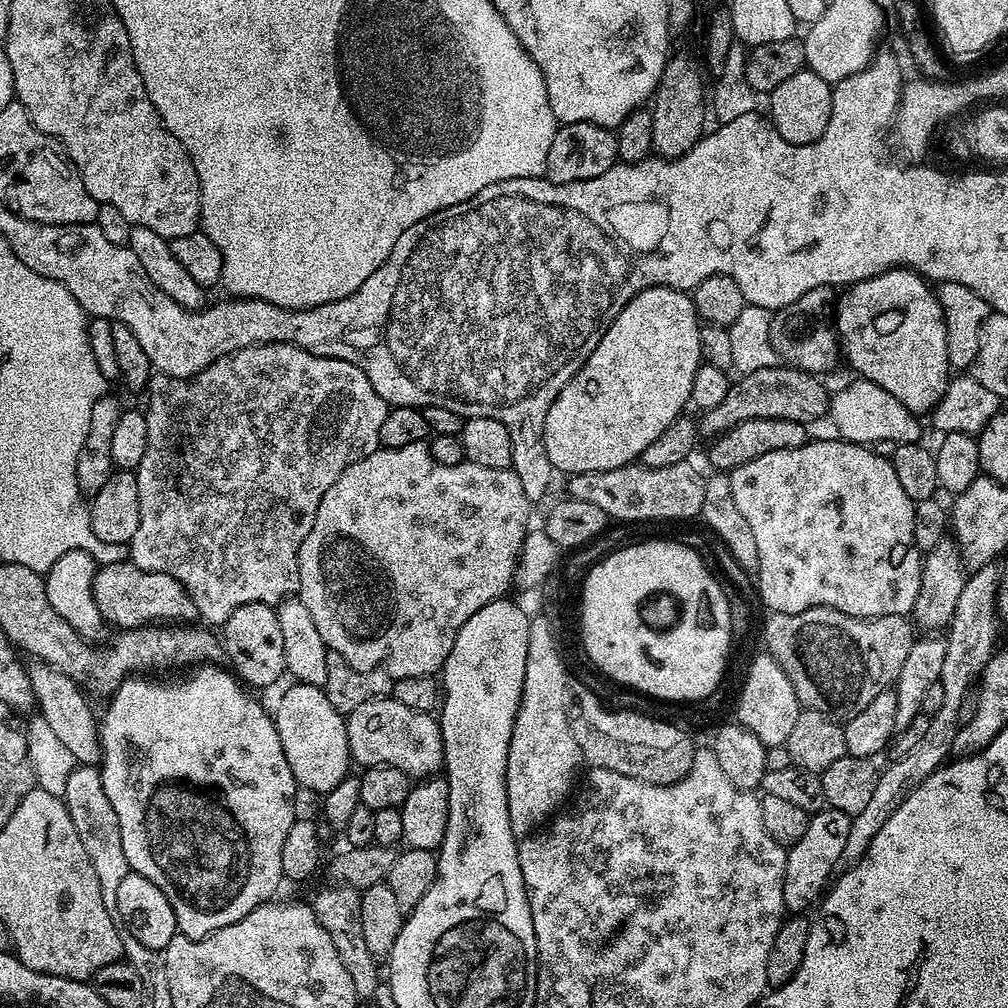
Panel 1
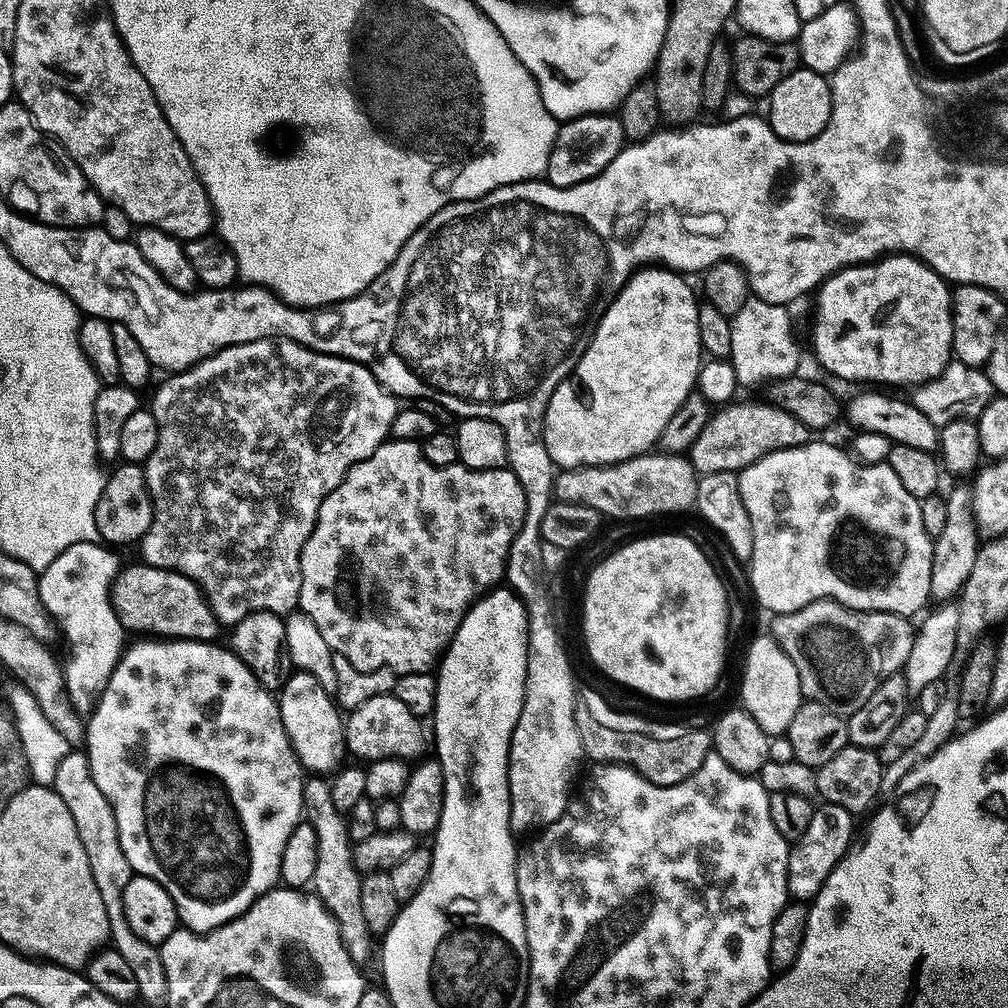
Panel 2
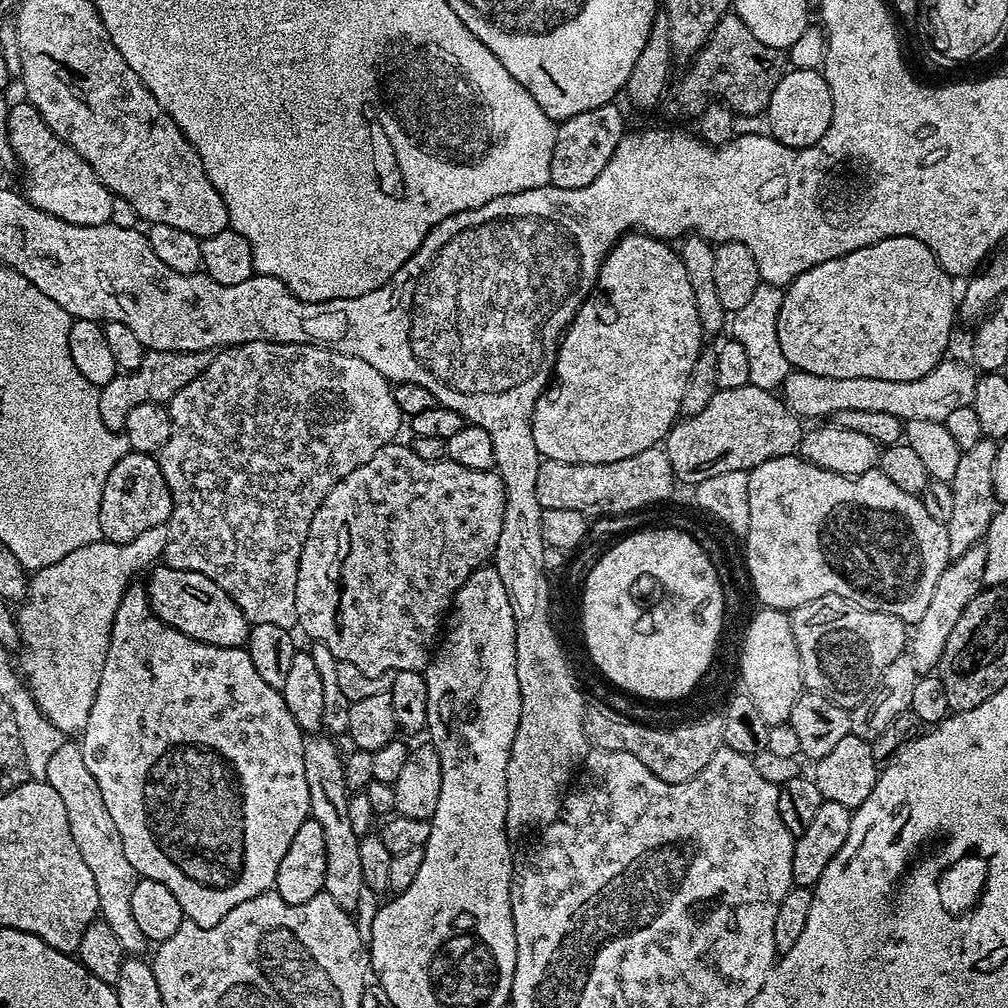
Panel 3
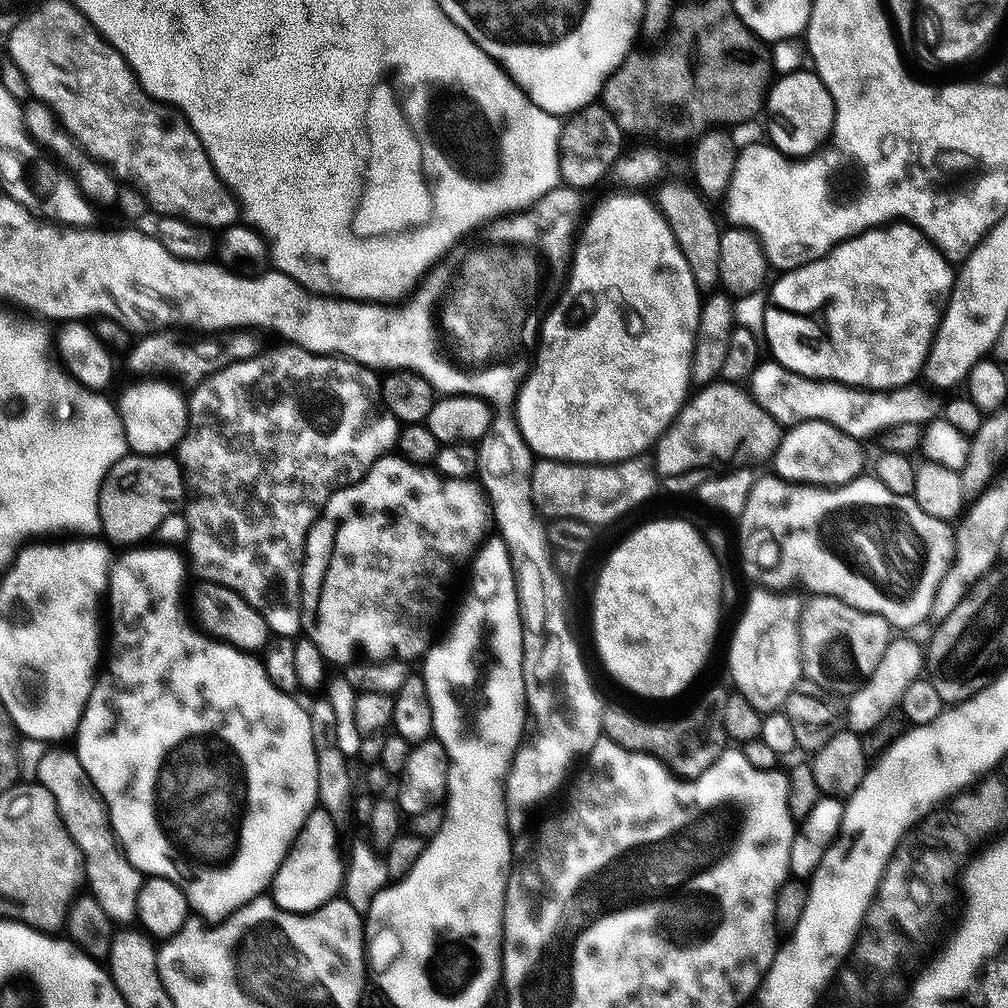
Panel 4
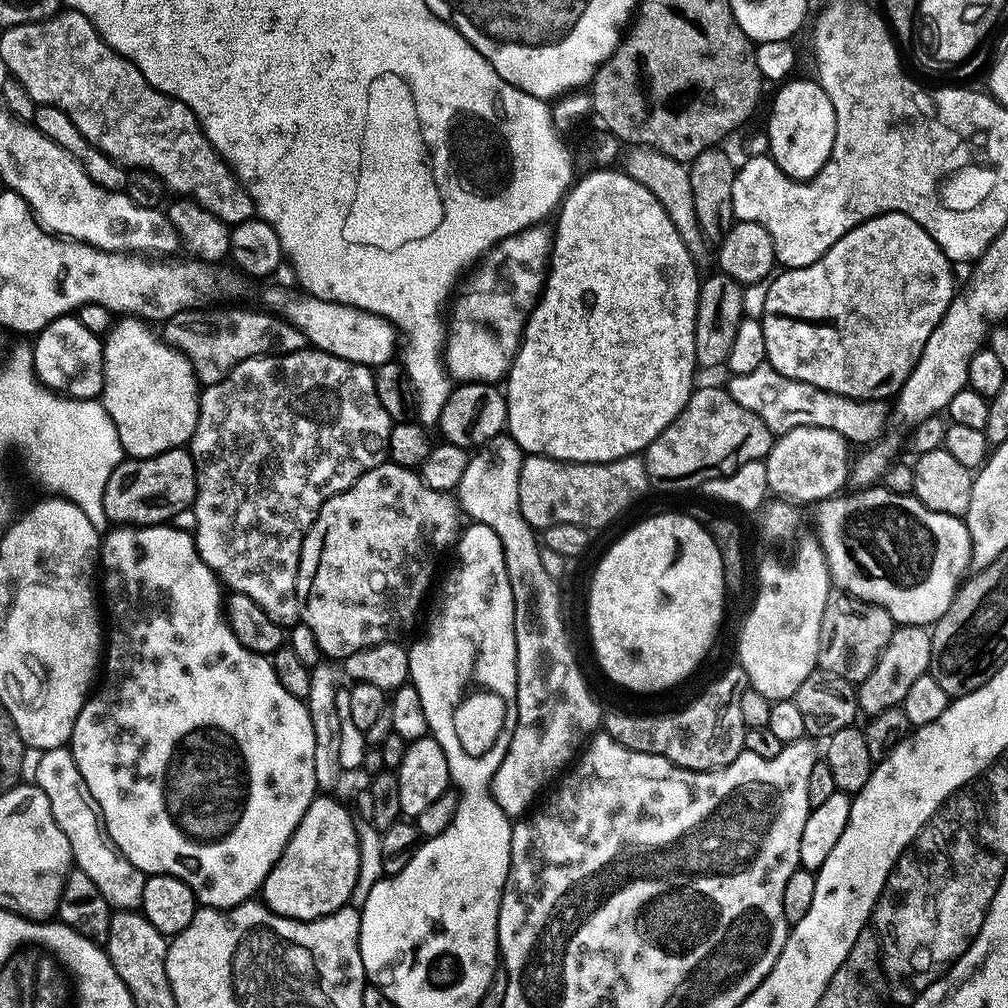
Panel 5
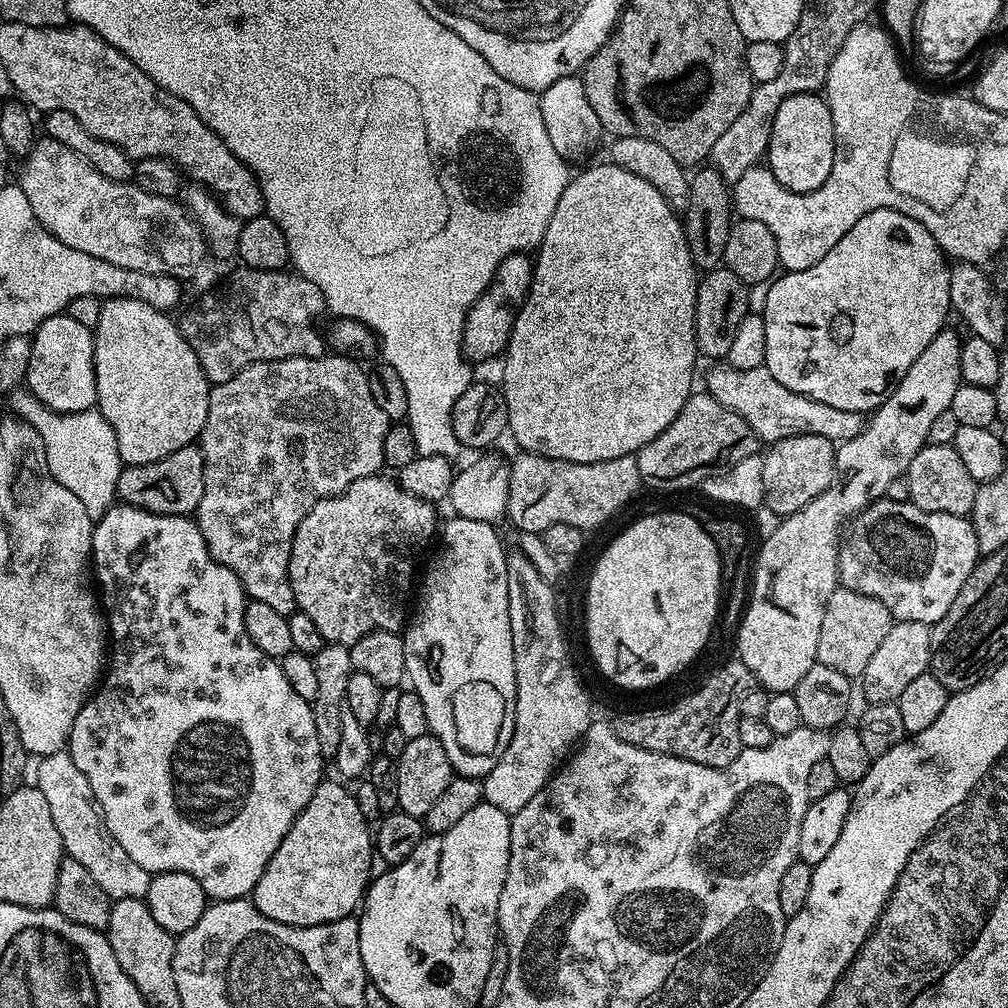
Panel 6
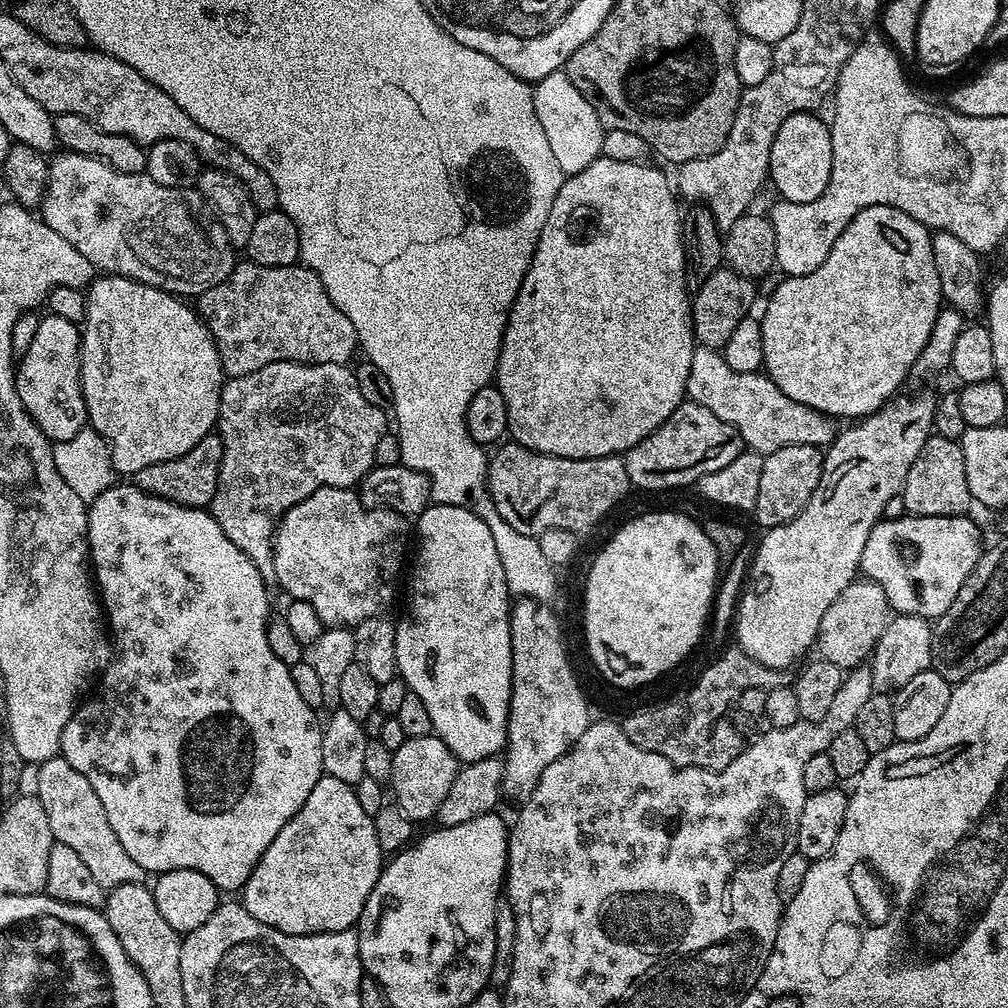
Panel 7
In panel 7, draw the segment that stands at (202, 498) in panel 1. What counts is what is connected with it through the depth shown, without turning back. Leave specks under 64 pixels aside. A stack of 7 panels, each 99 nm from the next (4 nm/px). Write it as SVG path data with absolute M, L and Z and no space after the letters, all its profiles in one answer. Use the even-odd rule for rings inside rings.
M283 360L274 362L270 366L262 366L262 370L254 370L245 376L231 377L220 392L218 435L222 446L222 466L218 474L216 493L210 505L212 517L218 522L218 526L222 526L226 538L230 538L230 542L234 542L234 546L238 546L238 550L242 550L242 554L246 554L246 558L250 562L254 562L254 566L258 568L265 582L275 581L276 571L272 565L272 538L276 535L276 526L280 523L280 519L291 508L298 506L298 502L302 502L302 498L310 498L310 494L314 494L314 490L352 488L359 485L368 471L376 464L374 450L378 446L378 441L386 435L389 428L390 420L385 409L366 402L362 390L358 390L355 371L343 364L295 364L292 360Z

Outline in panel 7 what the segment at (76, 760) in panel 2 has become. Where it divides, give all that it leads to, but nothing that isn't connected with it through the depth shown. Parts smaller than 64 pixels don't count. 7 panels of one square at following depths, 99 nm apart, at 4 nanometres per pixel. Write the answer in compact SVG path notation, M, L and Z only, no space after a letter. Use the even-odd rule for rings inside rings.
M57 755L42 761L38 770L38 794L36 797L46 809L46 818L50 822L50 830L55 843L71 846L82 857L82 863L90 869L97 882L102 882L105 890L111 890L123 884L145 883L146 873L130 854L126 854L122 842L118 842L118 834L106 819L106 809L98 794L94 794L94 786L86 782L86 777L78 774L66 758Z

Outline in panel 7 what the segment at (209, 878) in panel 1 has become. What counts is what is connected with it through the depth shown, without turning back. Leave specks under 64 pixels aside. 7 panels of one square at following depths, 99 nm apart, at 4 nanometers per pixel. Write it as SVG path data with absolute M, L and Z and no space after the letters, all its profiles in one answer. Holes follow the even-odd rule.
M132 482L113 483L112 487L98 494L98 498L88 504L88 555L114 651L112 661L99 677L98 687L77 707L70 722L66 722L59 755L64 756L66 762L78 770L78 774L86 777L90 786L94 786L94 794L98 794L98 799L106 809L106 819L114 829L114 834L118 834L118 842L122 842L126 854L130 854L130 858L134 858L134 862L138 862L145 873L159 874L183 868L198 870L198 874L206 874L206 878L210 878L210 882L214 882L214 886L225 893L235 888L236 891L243 889L254 866L262 854L266 854L266 846L270 846L278 830L282 830L282 826L286 826L286 822L290 822L290 818L302 810L302 802L306 802L310 790L314 790L314 782L324 775L322 724L319 719L316 721L317 709L306 706L290 678L289 665L274 658L274 650L270 650L270 642L266 642L270 615L269 585L254 562L250 562L246 554L242 554L242 550L230 542L230 538L226 538L211 511L187 508L151 496Z

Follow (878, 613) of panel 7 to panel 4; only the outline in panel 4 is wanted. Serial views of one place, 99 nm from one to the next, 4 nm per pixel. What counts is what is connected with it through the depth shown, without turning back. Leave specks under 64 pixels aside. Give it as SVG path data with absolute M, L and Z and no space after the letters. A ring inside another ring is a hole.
M813 595L809 604L805 603L800 610L800 666L805 677L808 676L817 684L815 687L820 690L828 690L824 688L848 688L847 690L855 690L861 684L866 682L866 678L870 678L870 674L874 674L874 670L878 667L878 662L882 662L882 654L886 654L886 646L894 639L894 629L887 620L881 618L873 612L863 612L854 606L850 606L846 602L842 602L833 596L817 596Z

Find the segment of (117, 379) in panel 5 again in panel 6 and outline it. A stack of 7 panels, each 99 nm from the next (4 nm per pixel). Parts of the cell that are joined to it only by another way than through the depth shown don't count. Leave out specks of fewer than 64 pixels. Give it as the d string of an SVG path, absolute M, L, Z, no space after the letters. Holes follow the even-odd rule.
M113 296L105 299L100 305L98 322L92 337L94 342L94 374L96 375L96 408L106 418L106 422L110 422L110 426L114 430L114 438L118 442L118 454L125 465L158 462L162 458L174 454L174 450L182 450L182 446L196 444L200 438L200 431L206 426L206 410L208 409L210 391L208 379L194 354L194 350L190 350L190 342L186 342L186 338L182 338L179 323L173 317L171 320L168 316L171 315L167 311L129 296Z

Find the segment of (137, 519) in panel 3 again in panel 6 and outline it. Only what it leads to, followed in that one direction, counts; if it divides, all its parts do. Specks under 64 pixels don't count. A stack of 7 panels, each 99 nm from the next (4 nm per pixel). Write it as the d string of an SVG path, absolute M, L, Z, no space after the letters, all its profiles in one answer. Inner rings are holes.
M187 444L182 446L182 450L174 450L174 454L158 462L121 467L116 483L116 500L154 514L191 517L198 502L202 502L203 485L202 450L196 444Z

